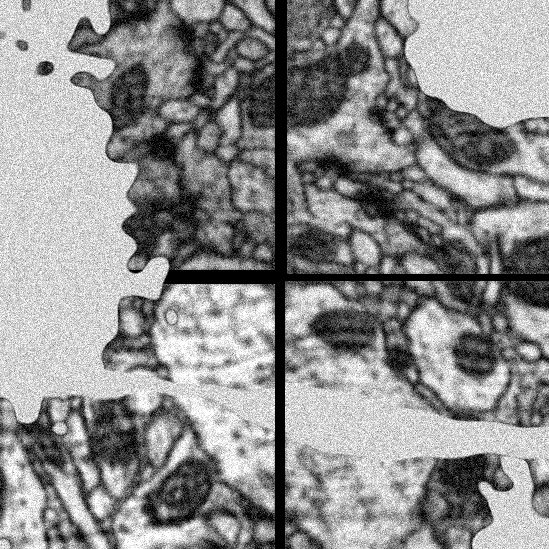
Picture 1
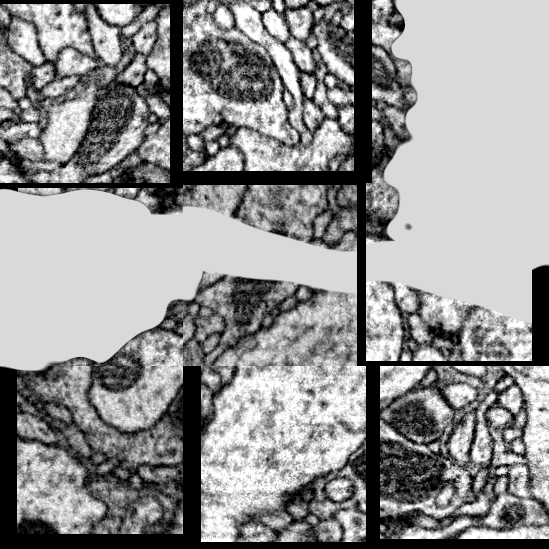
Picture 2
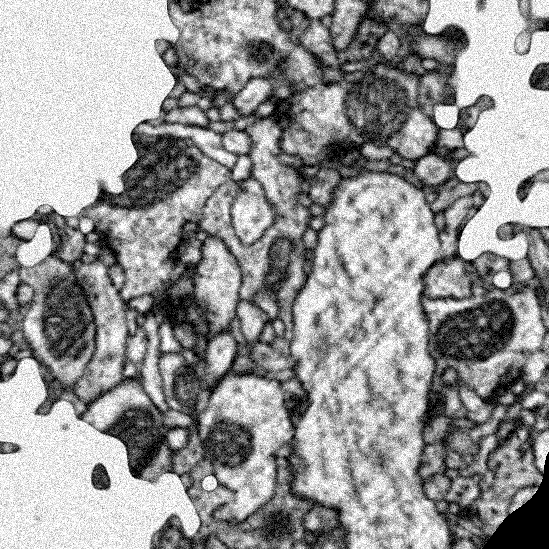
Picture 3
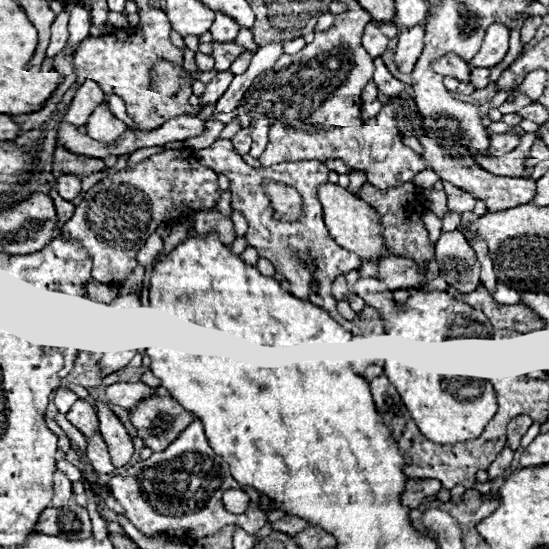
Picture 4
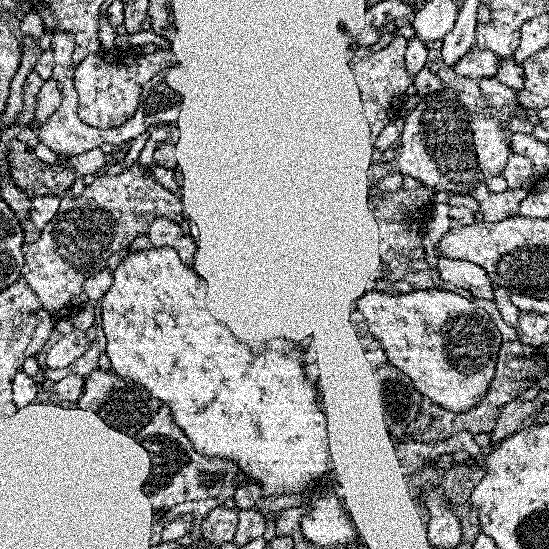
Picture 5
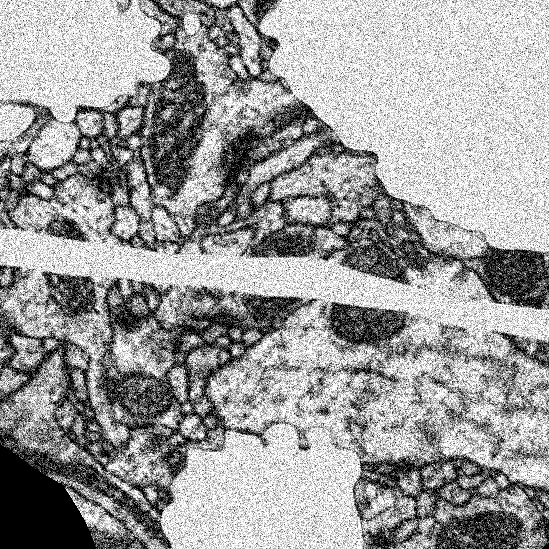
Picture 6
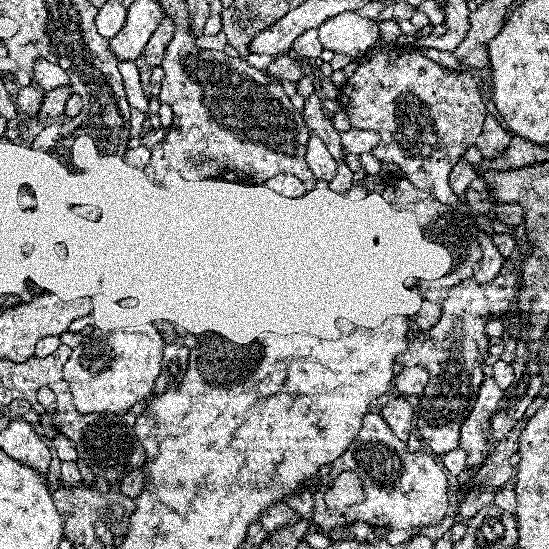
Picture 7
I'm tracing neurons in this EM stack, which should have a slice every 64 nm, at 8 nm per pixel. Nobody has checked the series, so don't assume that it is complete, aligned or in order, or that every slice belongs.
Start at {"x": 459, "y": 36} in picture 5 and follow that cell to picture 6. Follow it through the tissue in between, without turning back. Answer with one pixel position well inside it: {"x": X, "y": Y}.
{"x": 249, "y": 38}

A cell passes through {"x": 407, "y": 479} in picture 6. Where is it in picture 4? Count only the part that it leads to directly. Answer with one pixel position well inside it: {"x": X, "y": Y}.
{"x": 292, "y": 525}

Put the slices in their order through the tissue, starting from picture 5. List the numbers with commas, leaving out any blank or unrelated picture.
5, 2, 4, 3, 1, 7, 6

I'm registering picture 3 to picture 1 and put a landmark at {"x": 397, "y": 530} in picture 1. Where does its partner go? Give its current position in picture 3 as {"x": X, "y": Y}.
{"x": 363, "y": 513}

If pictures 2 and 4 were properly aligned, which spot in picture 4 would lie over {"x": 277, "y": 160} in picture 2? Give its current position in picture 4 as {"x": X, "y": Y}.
{"x": 280, "y": 179}

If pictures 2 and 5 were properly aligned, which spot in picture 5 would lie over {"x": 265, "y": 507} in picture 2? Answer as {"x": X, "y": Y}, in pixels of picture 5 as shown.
{"x": 271, "y": 494}

